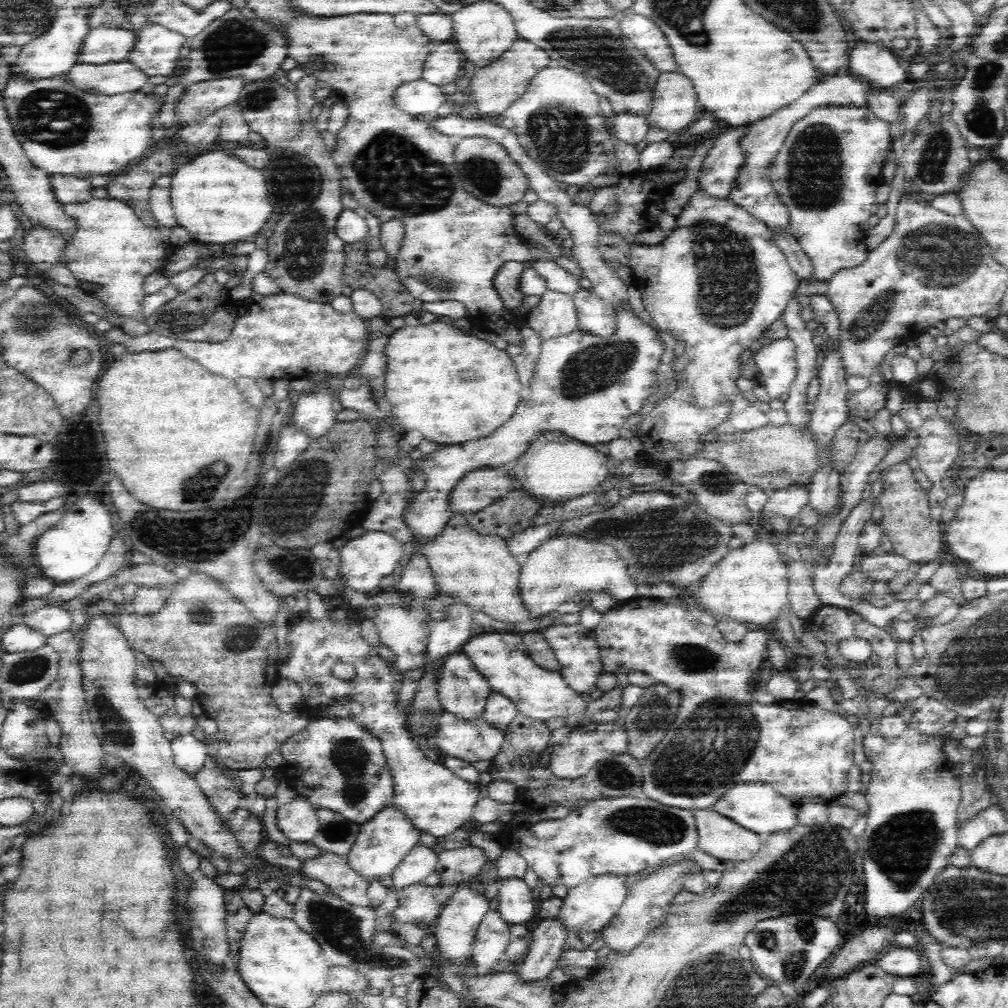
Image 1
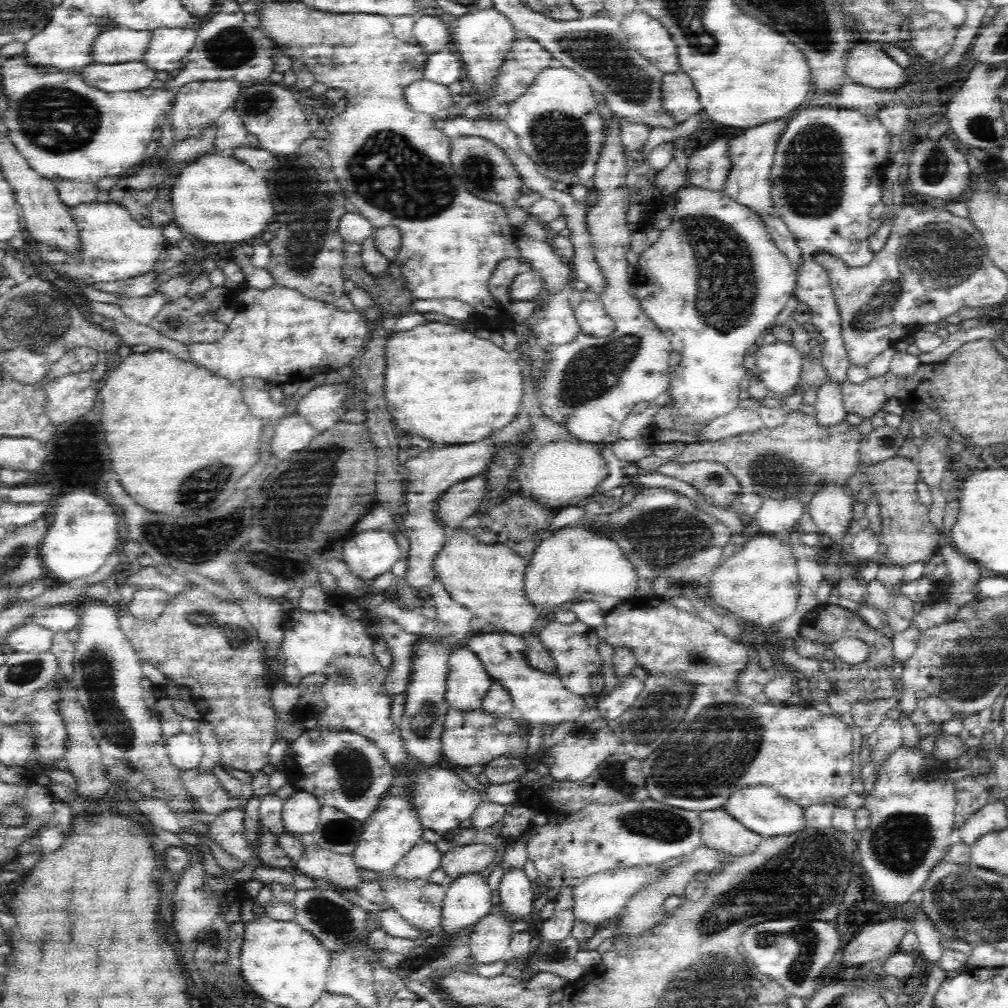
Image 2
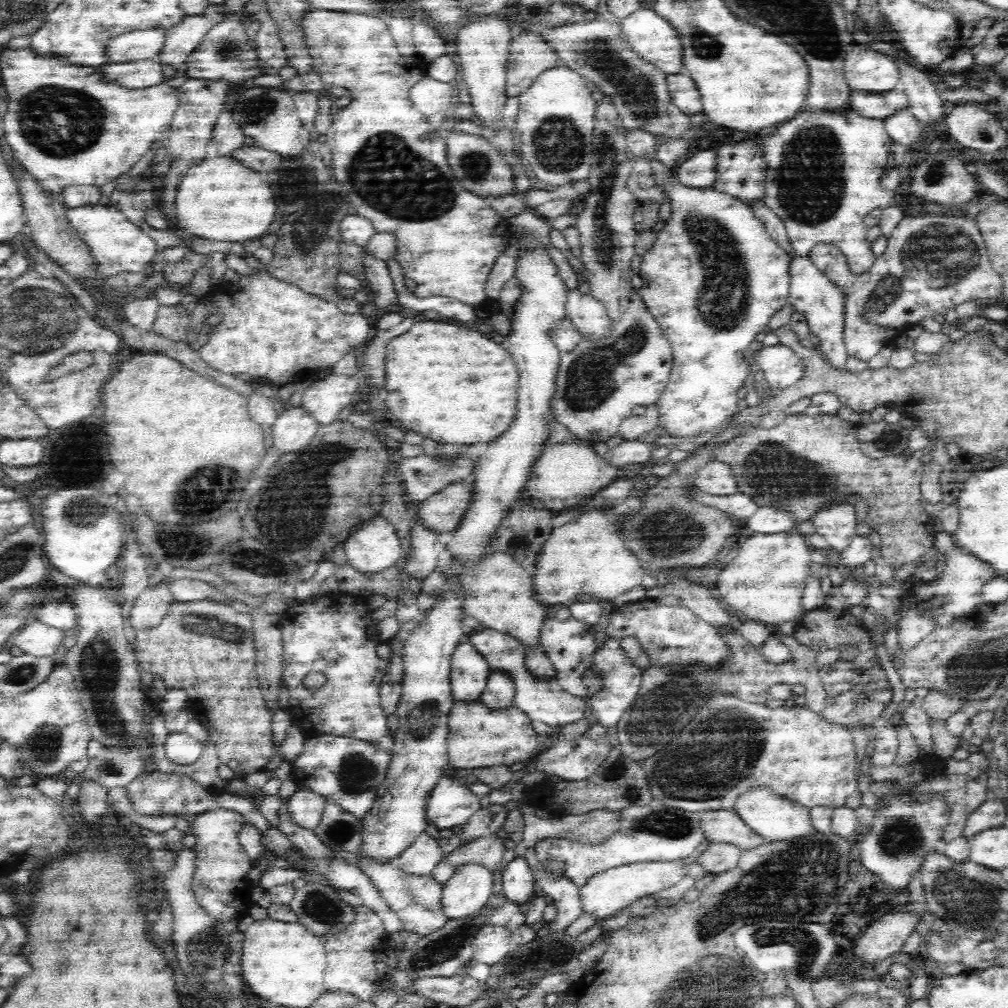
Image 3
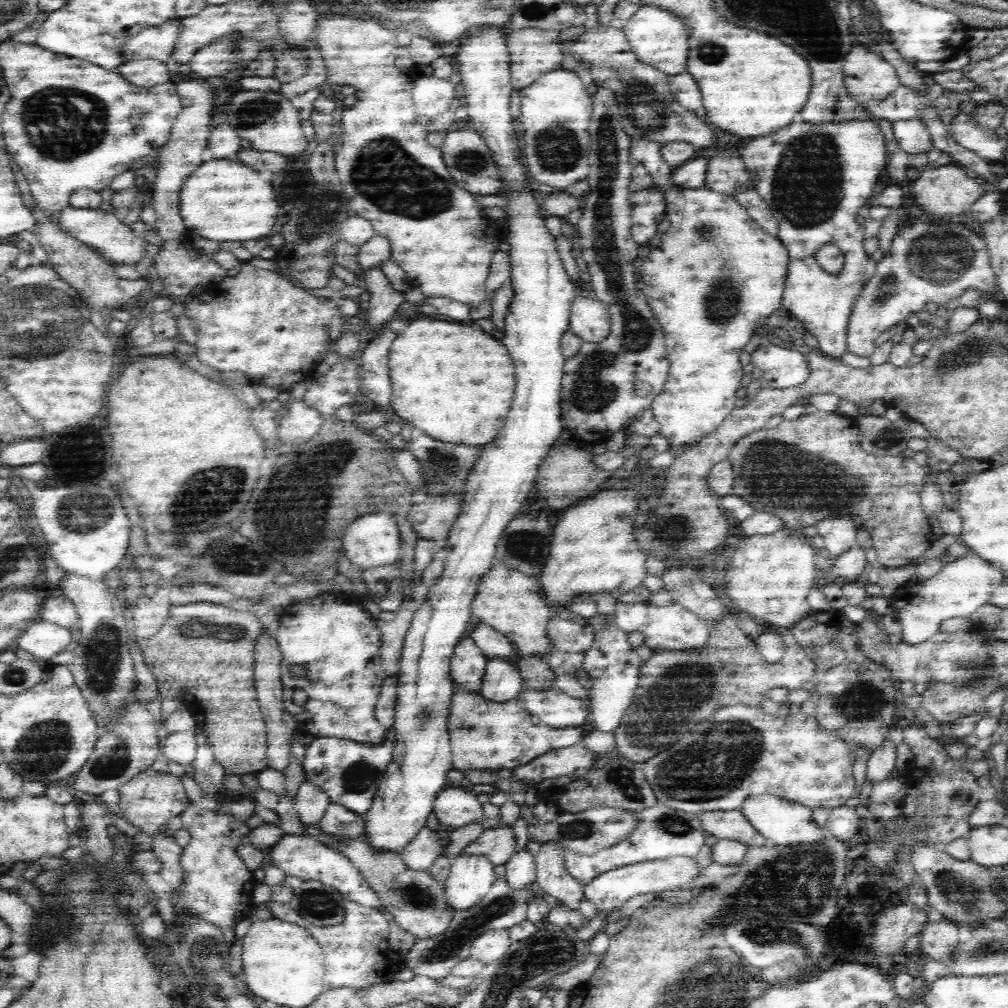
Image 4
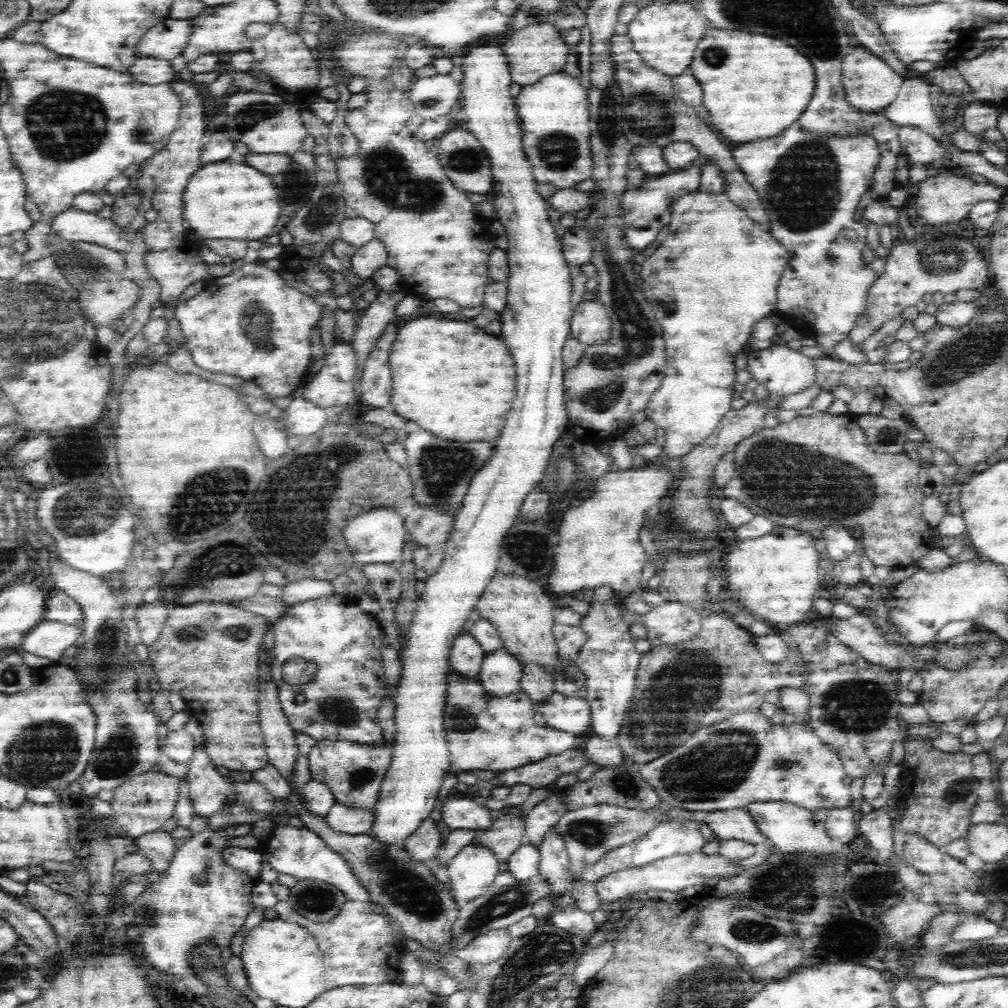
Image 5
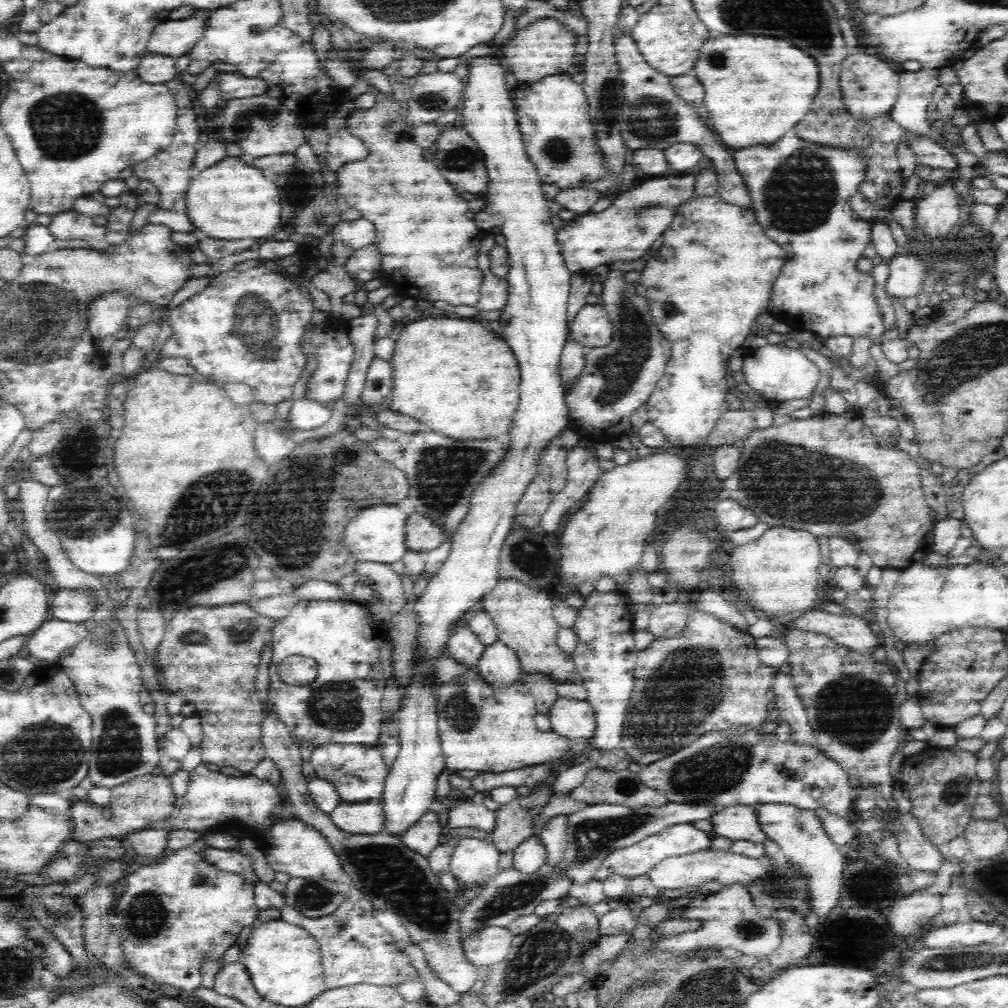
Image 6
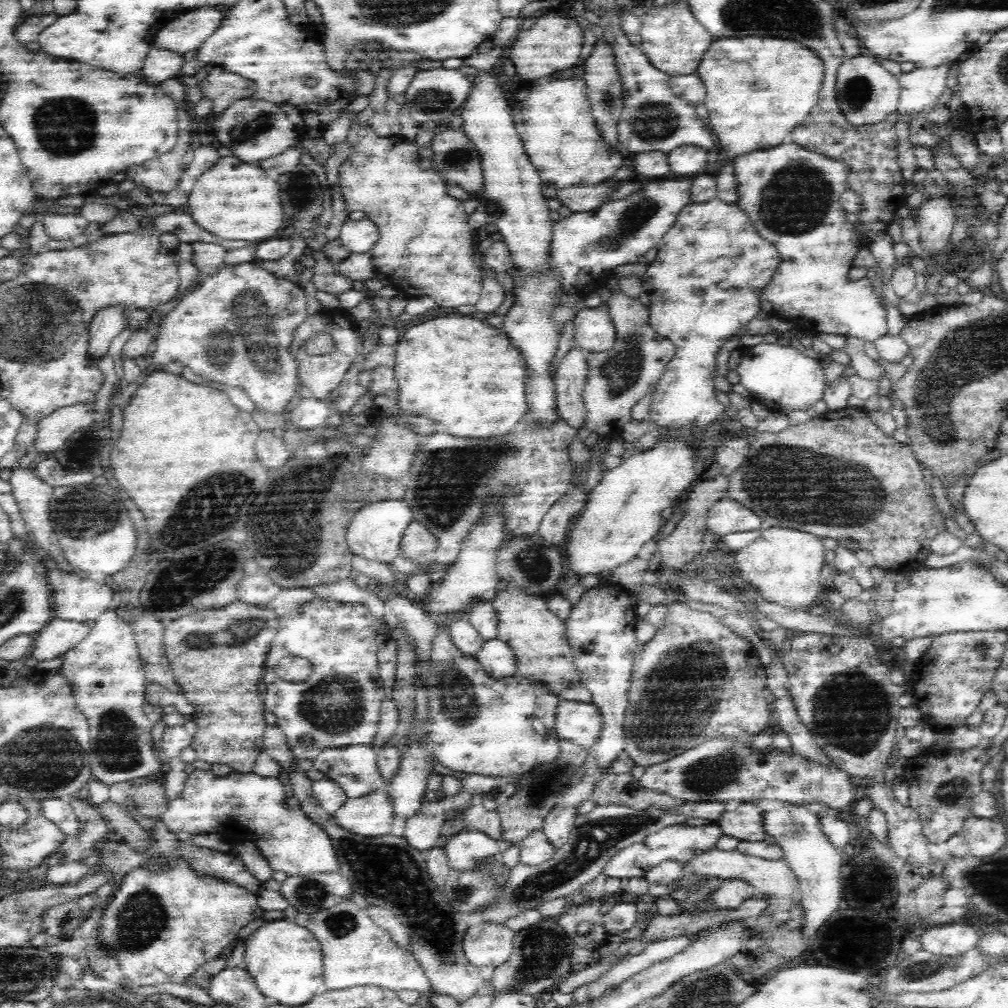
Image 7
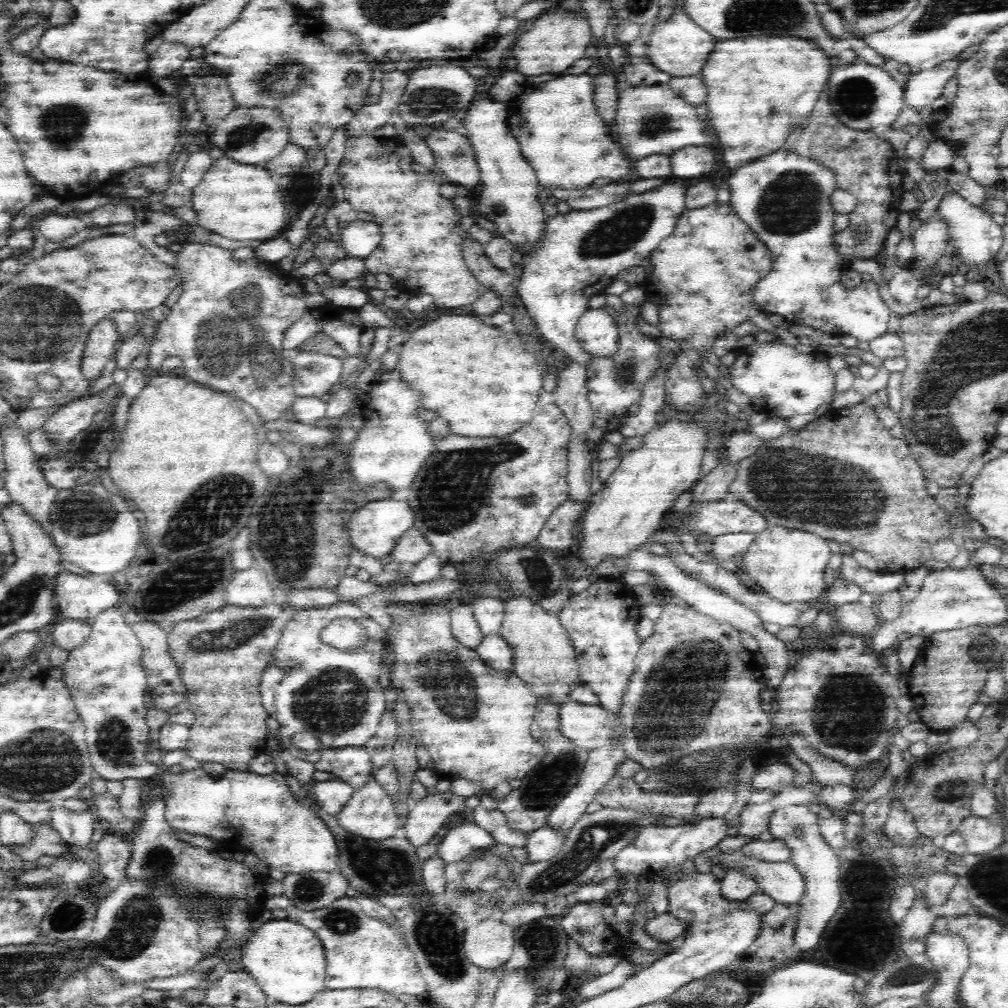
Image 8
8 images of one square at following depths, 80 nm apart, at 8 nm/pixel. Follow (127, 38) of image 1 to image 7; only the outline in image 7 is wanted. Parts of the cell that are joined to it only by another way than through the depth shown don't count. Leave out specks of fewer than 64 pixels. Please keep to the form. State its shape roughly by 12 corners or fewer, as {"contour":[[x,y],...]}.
{"contour":[[236,3],[187,11],[155,33],[153,44],[199,49]]}

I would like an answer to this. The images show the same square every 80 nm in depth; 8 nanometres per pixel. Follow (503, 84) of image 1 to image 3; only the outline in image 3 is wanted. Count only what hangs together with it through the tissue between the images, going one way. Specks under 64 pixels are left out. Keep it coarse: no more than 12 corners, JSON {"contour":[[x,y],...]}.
{"contour":[[534,32],[512,34],[506,94],[518,96],[558,55]]}

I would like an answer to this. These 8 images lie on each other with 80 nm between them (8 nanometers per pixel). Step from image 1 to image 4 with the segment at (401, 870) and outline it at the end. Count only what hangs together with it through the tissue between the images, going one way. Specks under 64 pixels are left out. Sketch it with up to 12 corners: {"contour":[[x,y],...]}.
{"contour":[[422,826],[400,850],[412,870],[427,870],[442,855],[434,828]]}

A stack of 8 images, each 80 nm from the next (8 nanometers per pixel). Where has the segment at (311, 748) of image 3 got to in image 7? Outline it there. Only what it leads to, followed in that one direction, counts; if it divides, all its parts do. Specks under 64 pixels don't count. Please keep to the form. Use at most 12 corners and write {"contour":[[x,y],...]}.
{"contour":[[370,745],[331,747],[314,767],[347,798],[382,788]]}

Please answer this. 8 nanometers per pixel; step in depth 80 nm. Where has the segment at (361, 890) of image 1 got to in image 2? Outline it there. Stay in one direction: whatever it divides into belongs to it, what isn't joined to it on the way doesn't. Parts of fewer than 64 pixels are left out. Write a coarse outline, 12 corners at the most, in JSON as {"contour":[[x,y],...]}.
{"contour":[[313,834],[294,835],[304,851],[294,866],[356,892],[358,866],[349,854],[320,847]]}

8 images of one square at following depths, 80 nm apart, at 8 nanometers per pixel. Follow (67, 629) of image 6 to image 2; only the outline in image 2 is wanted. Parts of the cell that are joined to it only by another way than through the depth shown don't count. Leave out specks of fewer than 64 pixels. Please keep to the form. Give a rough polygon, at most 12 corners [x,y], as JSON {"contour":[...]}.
{"contour":[[29,620],[5,642],[16,651],[51,652],[53,630]]}

